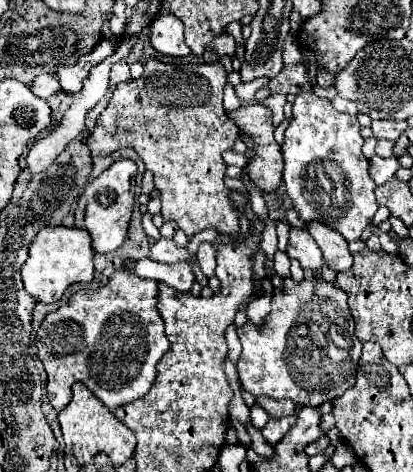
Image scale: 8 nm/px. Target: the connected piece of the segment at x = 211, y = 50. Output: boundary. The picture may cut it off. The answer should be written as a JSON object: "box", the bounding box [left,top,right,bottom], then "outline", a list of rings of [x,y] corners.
{"box":[203,33,237,63],"outline":[[[221,33],[215,37],[215,41],[207,47],[207,51],[203,53],[203,59],[207,63],[219,61],[223,55],[229,55],[231,59],[237,55],[237,43],[229,33]]]}

